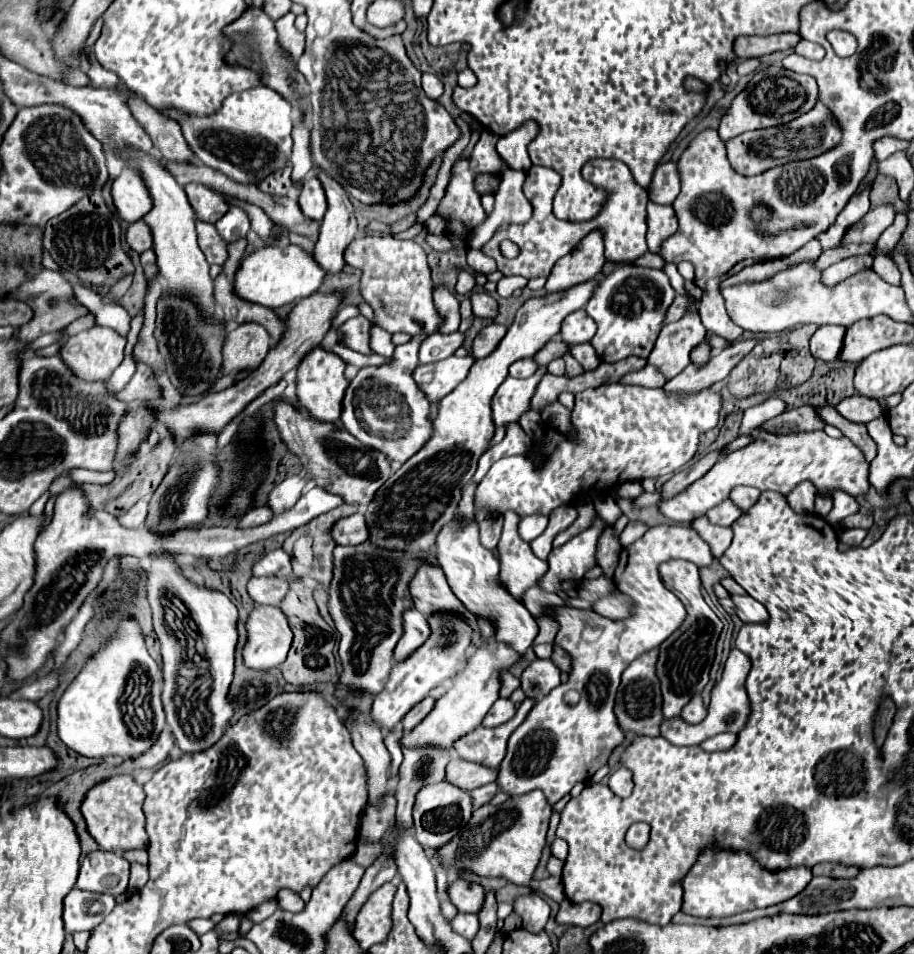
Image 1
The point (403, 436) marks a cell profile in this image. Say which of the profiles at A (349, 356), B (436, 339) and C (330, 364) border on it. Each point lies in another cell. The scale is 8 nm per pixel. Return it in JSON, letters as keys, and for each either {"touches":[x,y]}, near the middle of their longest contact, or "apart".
{"A":{"touches":[366,366]},"B":{"touches":[417,351]},"C":{"touches":[341,405]}}

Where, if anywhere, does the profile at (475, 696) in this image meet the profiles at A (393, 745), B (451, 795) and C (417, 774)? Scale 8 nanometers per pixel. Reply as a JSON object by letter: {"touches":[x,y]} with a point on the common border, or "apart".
{"A":{"touches":[401,738]},"B":"apart","C":{"touches":[428,745]}}

